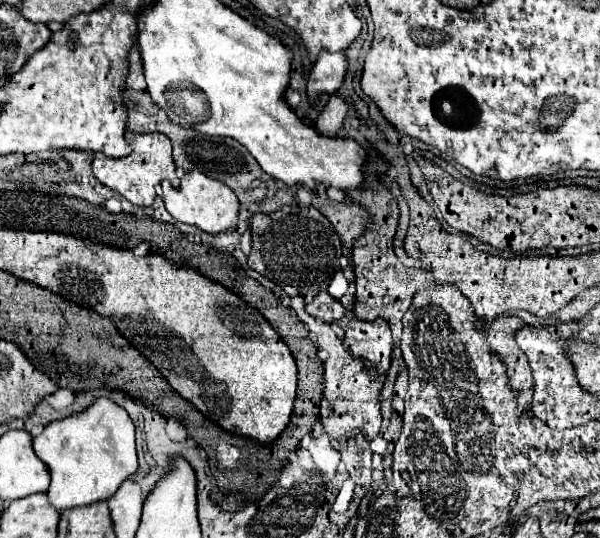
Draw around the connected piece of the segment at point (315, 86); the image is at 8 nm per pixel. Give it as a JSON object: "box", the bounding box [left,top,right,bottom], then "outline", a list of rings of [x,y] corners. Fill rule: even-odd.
{"box":[308,51,348,101],"outline":[[[322,51],[308,75],[308,99],[314,101],[318,93],[336,93],[342,85],[348,61],[344,53]]]}

